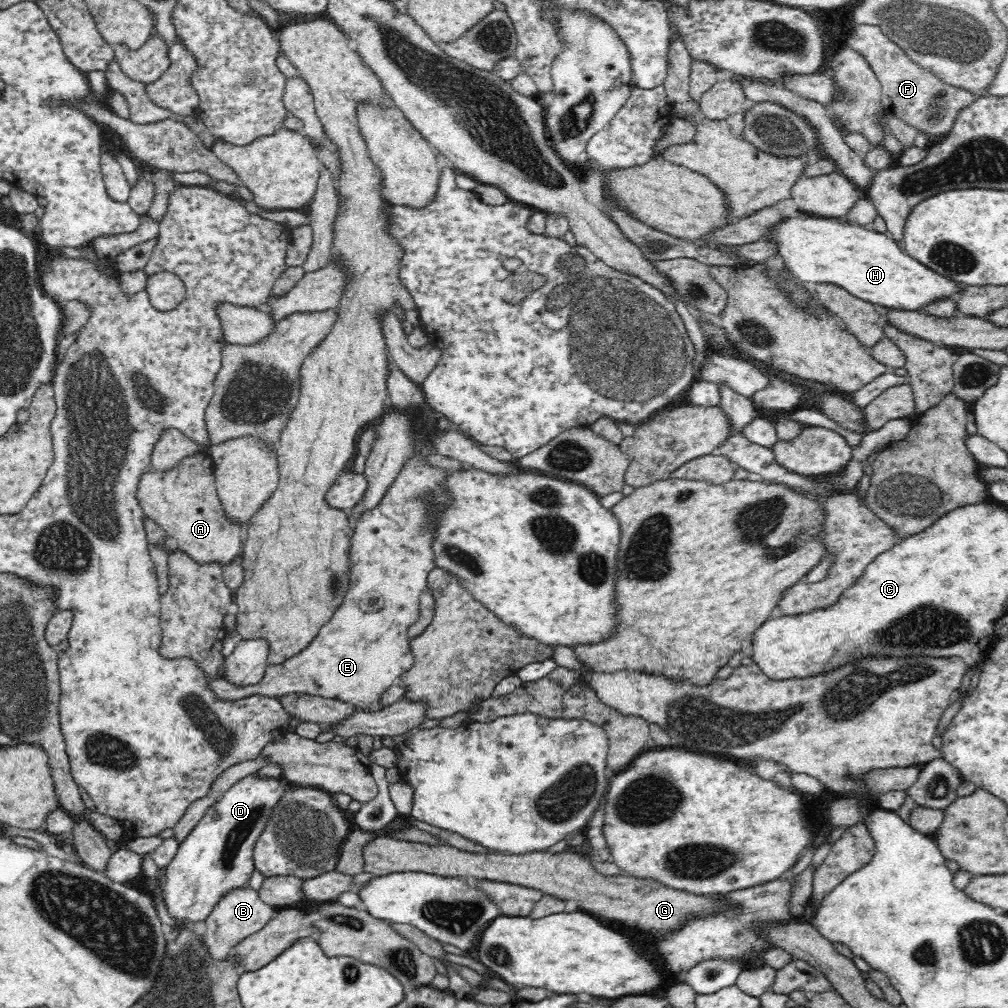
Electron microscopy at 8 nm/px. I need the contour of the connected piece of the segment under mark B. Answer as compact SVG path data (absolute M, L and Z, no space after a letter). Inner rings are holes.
M238 888L228 892L218 904L210 917L201 927L201 934L204 942L204 948L209 957L215 962L224 962L230 958L232 948L239 944L244 938L259 932L268 922L271 922L277 916L278 908L266 904L254 889Z

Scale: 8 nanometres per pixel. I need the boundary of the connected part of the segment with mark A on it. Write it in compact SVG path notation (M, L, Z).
M208 451L184 456L174 468L150 469L139 476L136 499L143 513L176 538L178 548L198 564L230 564L241 552L244 530L240 521L226 515L217 494L215 463Z

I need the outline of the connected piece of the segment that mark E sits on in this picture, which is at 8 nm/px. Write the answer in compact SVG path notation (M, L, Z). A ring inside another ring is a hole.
M419 440L419 454L411 459L406 465L405 468L396 476L396 480L393 480L393 484L388 488L386 495L382 498L378 507L374 508L370 512L366 512L360 520L356 521L353 528L353 534L350 539L350 572L349 575L349 585L348 590L346 591L345 597L343 598L342 604L335 610L335 613L332 615L332 618L320 629L320 632L315 636L315 639L302 651L297 652L294 656L291 656L289 659L286 659L282 664L276 664L274 666L267 666L266 674L264 678L260 680L258 684L252 684L252 686L236 686L235 684L230 684L224 678L210 679L207 682L207 687L210 689L210 692L216 696L218 701L234 701L246 698L254 693L260 693L260 695L271 696L271 698L278 698L280 695L287 695L288 693L306 693L314 696L321 696L328 699L337 699L344 703L349 703L352 706L359 706L358 710L366 711L377 711L378 709L384 708L380 705L380 695L384 690L389 686L396 683L399 676L403 675L409 668L412 668L414 657L409 645L409 640L411 637L408 636L407 630L408 627L418 618L419 615L419 598L423 594L424 590L427 589L427 578L431 571L436 568L434 563L434 553L431 549L431 544L433 540L433 534L436 530L437 524L433 521L433 516L429 512L430 502L435 502L433 506L444 506L448 504L448 493L442 491L443 478L448 474L446 470L440 468L430 468L425 465L422 461L422 457L425 457L429 454L436 453L436 450L431 446L428 441ZM433 492L429 498L433 498L432 501L424 503L424 498Z

